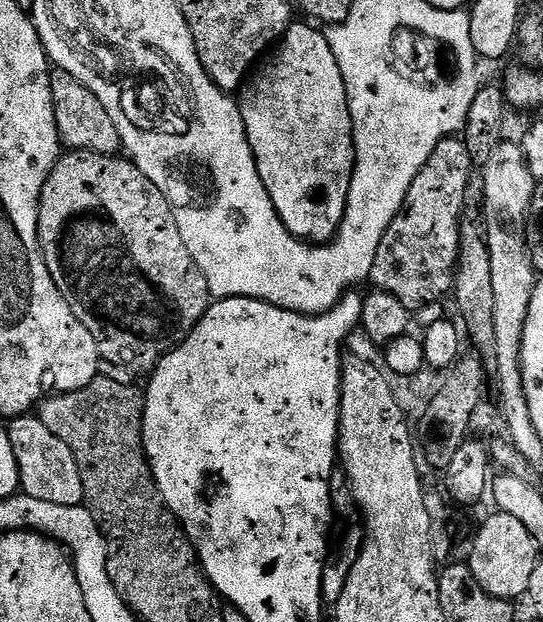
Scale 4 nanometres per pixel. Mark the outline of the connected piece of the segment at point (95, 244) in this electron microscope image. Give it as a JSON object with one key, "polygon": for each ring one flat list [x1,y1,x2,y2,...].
{"polygon":[[92,150,64,153,55,163,39,192,39,251,53,276,53,284,65,296,73,316,89,328,99,345,104,363,146,375,155,369,168,350,179,345,205,316,213,301,209,284,201,276,201,268,185,248,175,223,169,200,161,196,161,188,123,156,98,154]]}

